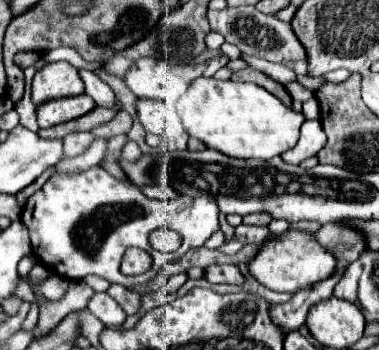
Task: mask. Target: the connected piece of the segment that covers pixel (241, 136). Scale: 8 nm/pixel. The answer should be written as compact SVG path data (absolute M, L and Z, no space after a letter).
M196 78L186 96L178 100L176 104L182 124L186 128L186 132L192 138L202 140L208 148L218 150L230 158L242 158L242 160L270 160L274 156L280 156L282 152L290 150L296 146L298 138L300 138L300 126L306 120L304 114L294 112L292 108L284 106L276 96L272 96L268 90L264 90L258 84L252 82L232 82L232 80L216 80L216 78Z

